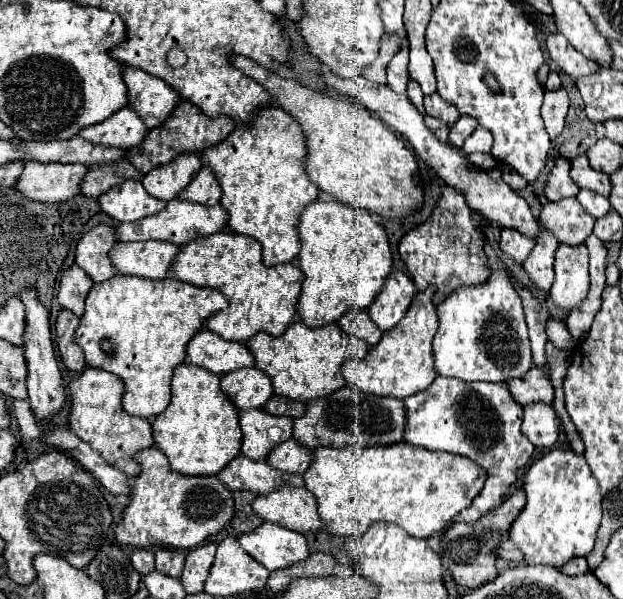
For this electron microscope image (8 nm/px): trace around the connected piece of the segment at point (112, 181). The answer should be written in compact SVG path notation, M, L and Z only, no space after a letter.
M115 162L111 166L93 166L93 168L89 168L89 174L85 176L81 190L85 196L99 198L107 190L111 190L127 180L137 180L137 182L143 180L143 176L137 174L137 170L133 170L131 162Z

